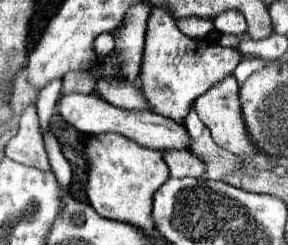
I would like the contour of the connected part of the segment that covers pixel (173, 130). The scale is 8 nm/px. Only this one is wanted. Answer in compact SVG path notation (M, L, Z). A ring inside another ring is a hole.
M68 94L58 100L58 106L60 106L60 114L66 120L70 120L70 124L76 126L80 132L88 132L88 134L116 132L116 134L128 136L130 140L134 140L146 148L160 150L160 152L190 148L190 144L192 144L192 136L184 124L180 124L172 118L166 118L162 114L156 114L156 112L122 110L122 108L116 108L92 94Z

